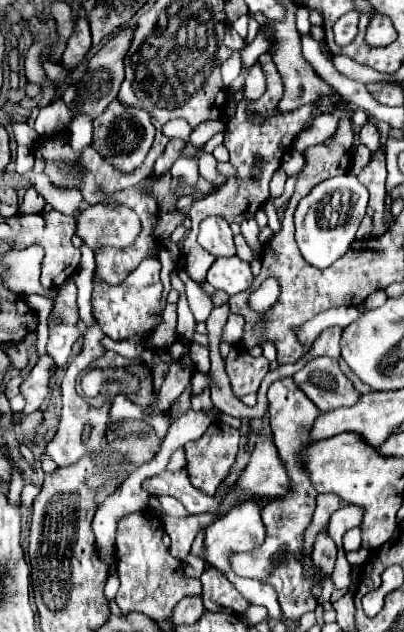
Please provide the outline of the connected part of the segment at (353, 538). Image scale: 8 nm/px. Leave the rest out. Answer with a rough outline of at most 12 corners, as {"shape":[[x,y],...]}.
{"shape":[[351,528],[343,536],[343,550],[361,548],[361,530]]}

